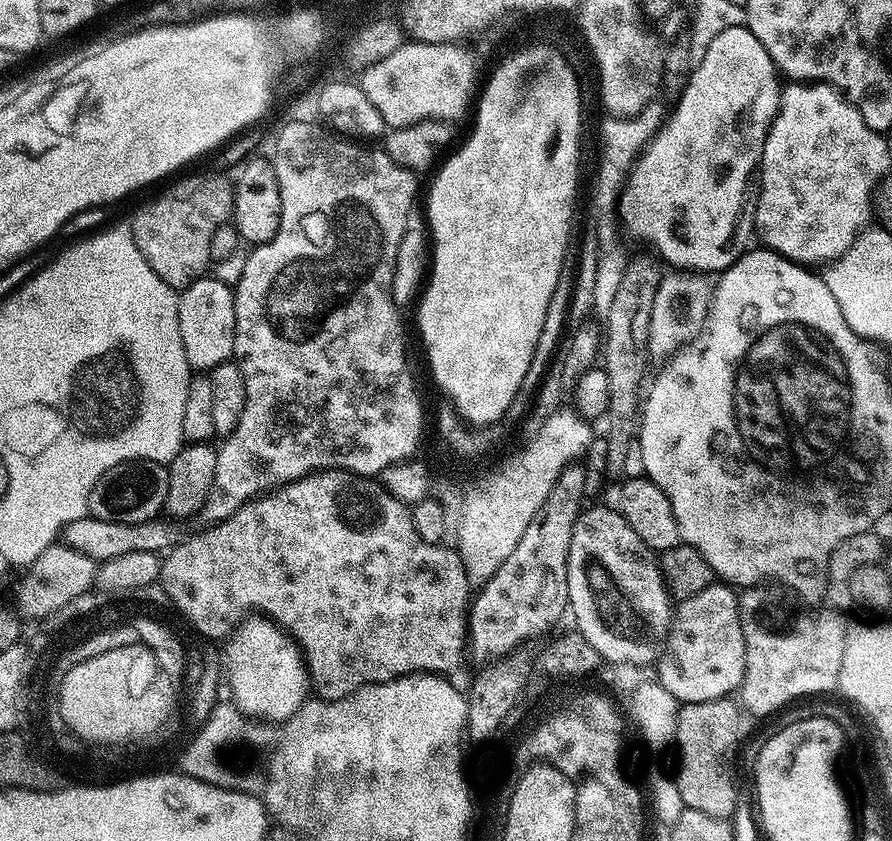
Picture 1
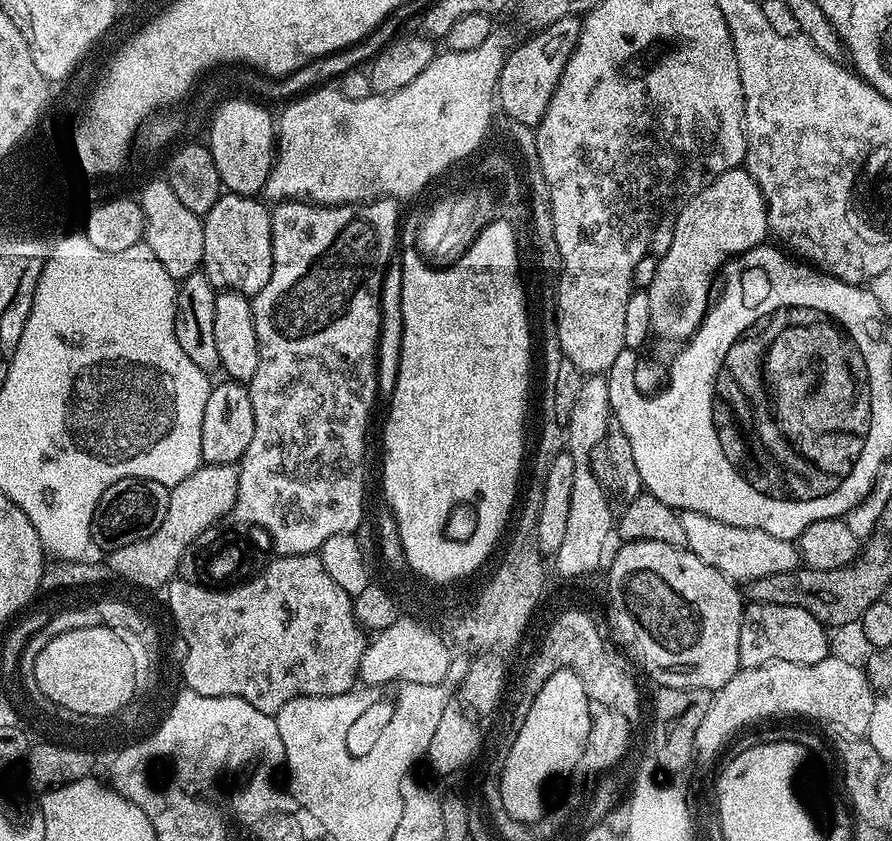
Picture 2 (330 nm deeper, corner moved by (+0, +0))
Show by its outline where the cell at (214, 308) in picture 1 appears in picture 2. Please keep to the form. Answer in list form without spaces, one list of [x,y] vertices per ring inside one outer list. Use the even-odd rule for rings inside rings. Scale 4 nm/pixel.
[[[225,191],[208,213],[202,216],[204,226],[204,277],[217,290],[240,292],[249,298],[256,296],[266,282],[274,266],[272,249],[272,213],[259,204],[256,196],[239,196]]]

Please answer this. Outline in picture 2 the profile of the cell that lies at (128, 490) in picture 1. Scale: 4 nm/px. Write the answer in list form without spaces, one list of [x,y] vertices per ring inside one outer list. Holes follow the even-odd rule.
[[[122,478],[114,482],[96,504],[92,519],[93,545],[97,549],[105,548],[105,553],[110,554],[122,546],[130,546],[130,542],[154,534],[154,530],[162,526],[162,518],[166,518],[169,491],[166,485],[146,478]]]

